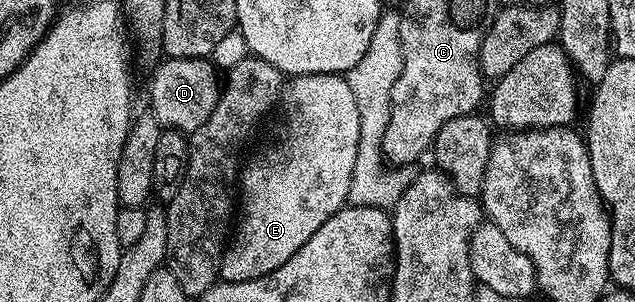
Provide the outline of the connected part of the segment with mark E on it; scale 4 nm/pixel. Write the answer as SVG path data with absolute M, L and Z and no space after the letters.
M345 74L299 75L291 78L285 84L280 96L280 111L281 107L282 136L271 147L264 148L255 159L250 159L247 163L245 160L244 166L240 171L240 215L242 211L242 220L239 223L237 220L236 226L232 231L232 238L229 240L226 250L222 253L220 279L223 284L225 282L235 283L235 285L253 283L260 277L280 269L280 265L284 265L284 261L288 261L288 257L296 254L304 245L304 241L308 241L308 237L312 237L312 233L316 233L316 229L320 229L320 225L324 225L324 221L328 221L328 217L332 217L336 212L341 211L343 207L347 206L350 198L352 169L356 165L356 149L360 145L360 111L356 105L356 99L352 97L349 78Z

